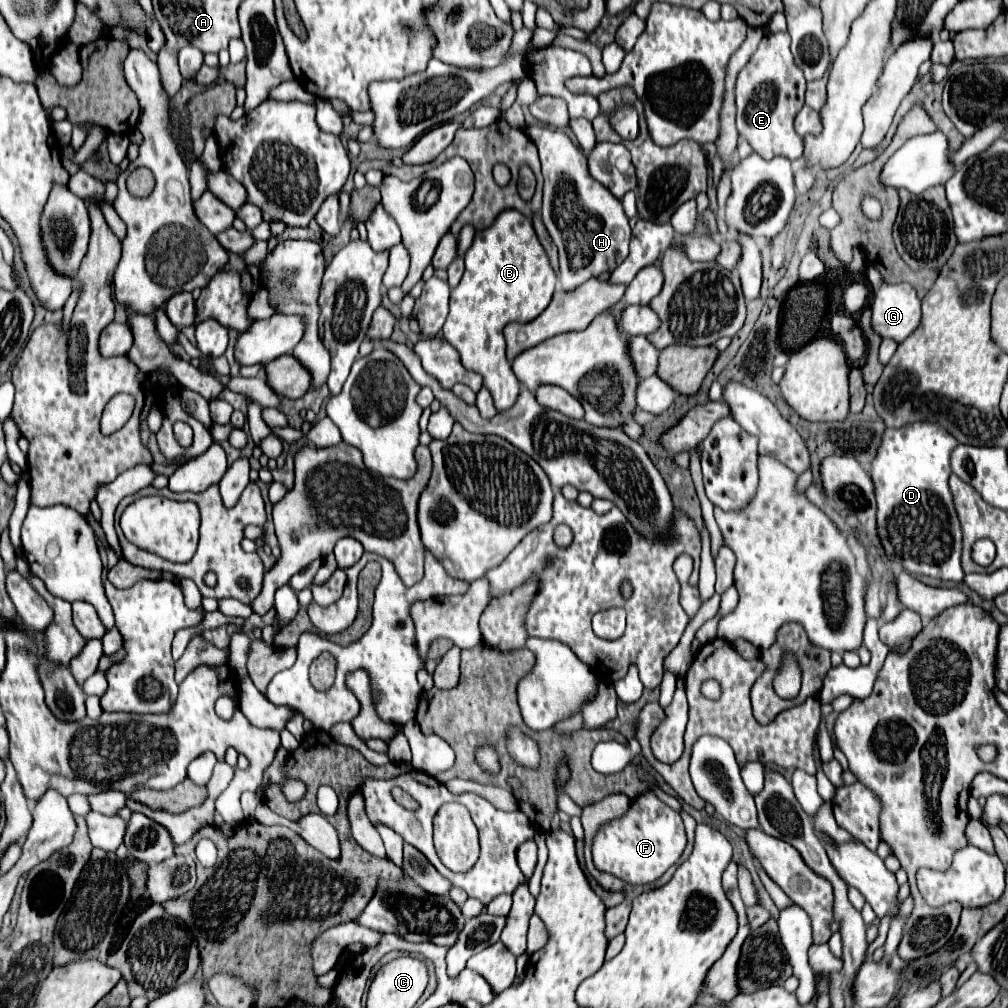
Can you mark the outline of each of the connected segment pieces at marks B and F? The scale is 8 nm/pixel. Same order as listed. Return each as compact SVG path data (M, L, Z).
M504 210L496 216L492 226L478 230L464 262L464 276L450 292L444 338L460 352L464 368L484 378L484 386L494 398L496 412L504 412L514 406L520 394L520 382L506 360L502 330L508 322L528 322L546 310L556 288L556 272L538 242L530 218L522 216L518 210Z
M644 792L630 802L624 816L598 828L592 838L592 860L600 872L608 872L628 884L650 884L680 858L684 846L686 832L680 814L652 792Z

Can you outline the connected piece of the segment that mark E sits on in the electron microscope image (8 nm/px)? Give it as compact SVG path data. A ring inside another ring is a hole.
M788 32L764 36L736 80L736 128L764 160L772 160L772 156L786 156L790 160L802 158L804 144L792 124L796 112L804 106L804 92L806 80L802 70L794 64Z

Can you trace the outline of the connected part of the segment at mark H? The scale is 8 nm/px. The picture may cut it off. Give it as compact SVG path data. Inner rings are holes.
M526 126L524 132L536 144L544 176L542 222L560 252L560 286L572 290L592 276L612 272L628 256L630 226L622 204L612 192L596 182L586 166L586 154L564 134L546 126ZM570 180L576 190L576 202L570 212Z

